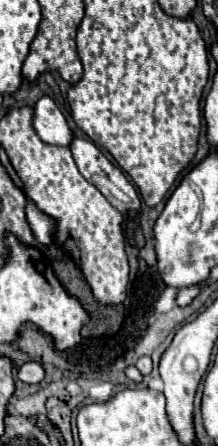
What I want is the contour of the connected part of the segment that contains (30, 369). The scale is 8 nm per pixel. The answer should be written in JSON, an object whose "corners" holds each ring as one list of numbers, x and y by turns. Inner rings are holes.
{"corners":[[28,361,28,363,22,363,18,369,16,369,16,375,20,381,28,383,28,385,36,385,44,379,44,367,36,361]]}

